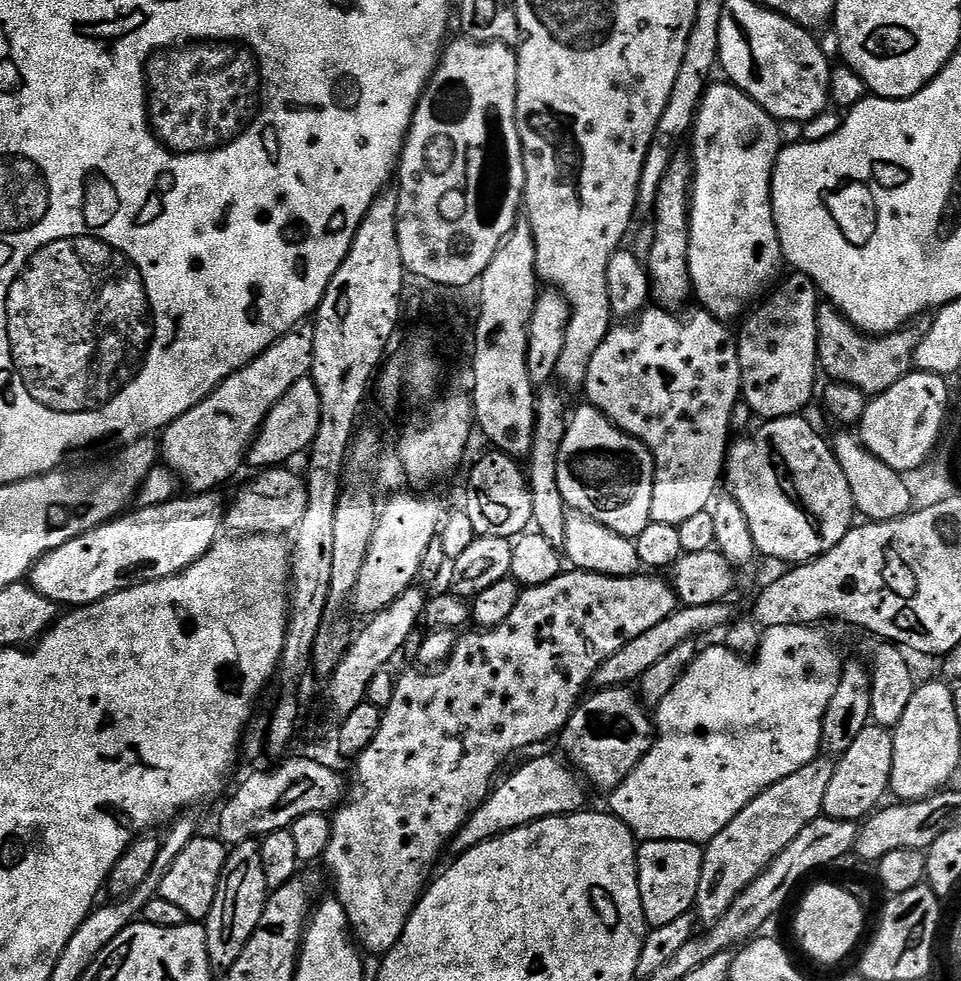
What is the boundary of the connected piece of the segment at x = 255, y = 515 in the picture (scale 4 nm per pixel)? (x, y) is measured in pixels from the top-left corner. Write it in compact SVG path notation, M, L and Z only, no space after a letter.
M272 467L261 471L257 480L252 480L236 496L236 501L227 505L224 513L224 528L232 534L292 534L306 518L308 486L303 475L295 476L288 468Z

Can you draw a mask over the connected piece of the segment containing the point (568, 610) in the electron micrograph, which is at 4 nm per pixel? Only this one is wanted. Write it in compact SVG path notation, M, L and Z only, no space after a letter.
M561 571L560 575L542 586L524 588L518 598L518 606L514 606L514 610L510 610L506 622L487 630L465 631L463 633L465 636L461 635L457 639L450 659L444 661L435 670L424 670L424 673L404 672L400 678L398 676L393 690L393 700L388 708L383 709L380 717L380 729L374 742L370 742L370 746L366 746L366 750L355 757L356 780L360 785L353 792L351 789L346 802L335 809L334 815L331 817L330 846L324 851L323 858L323 863L328 864L333 878L336 879L335 899L339 900L342 910L346 910L351 935L355 937L359 947L365 953L367 953L366 951L373 952L376 958L383 957L384 953L390 951L398 942L398 938L402 938L402 930L406 930L406 922L410 918L410 914L416 909L417 902L430 883L430 877L433 875L432 867L435 866L436 859L443 854L444 848L446 852L446 849L462 830L462 826L472 817L473 812L480 809L484 805L484 800L491 795L494 781L501 775L500 767L507 762L508 756L530 747L531 744L540 744L543 740L550 739L552 735L553 739L557 734L563 732L572 712L585 695L584 687L589 687L592 684L592 676L598 670L598 666L602 666L602 662L606 662L606 658L610 658L610 654L618 654L618 650L622 650L622 646L626 646L626 642L634 642L634 638L638 638L638 634L646 634L646 630L658 626L658 622L666 622L666 618L670 618L670 614L676 612L678 601L675 590L672 589L671 583L667 579L659 580L656 576L659 575L637 574L618 580L614 576L603 576L593 572Z

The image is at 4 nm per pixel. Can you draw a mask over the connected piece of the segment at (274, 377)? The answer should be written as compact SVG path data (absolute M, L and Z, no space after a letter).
M300 326L268 345L242 370L230 374L202 402L167 425L160 436L161 459L189 493L219 489L245 463L248 449L259 434L271 408L299 379L312 371L312 330Z

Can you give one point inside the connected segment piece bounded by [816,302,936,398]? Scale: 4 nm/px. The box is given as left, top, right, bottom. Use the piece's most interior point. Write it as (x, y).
(872, 364)

